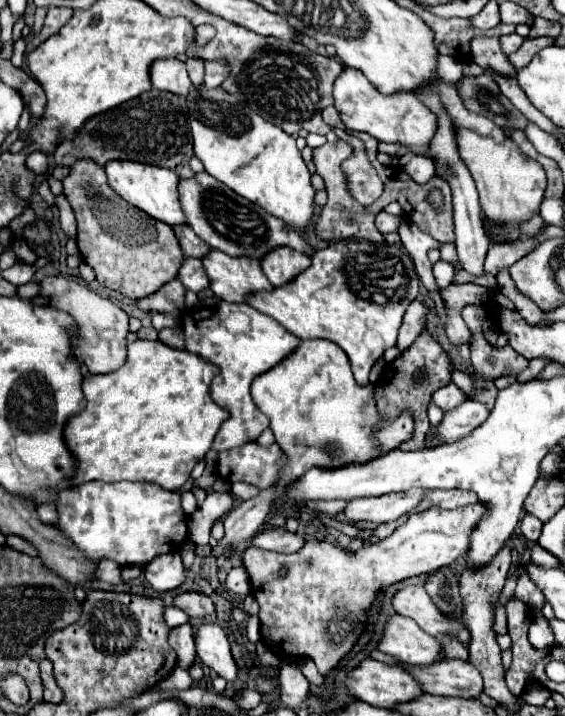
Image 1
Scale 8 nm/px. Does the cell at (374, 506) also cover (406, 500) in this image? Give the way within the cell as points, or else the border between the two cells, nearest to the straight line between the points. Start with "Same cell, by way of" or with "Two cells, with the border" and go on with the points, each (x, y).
Same cell, by way of (390, 510)

